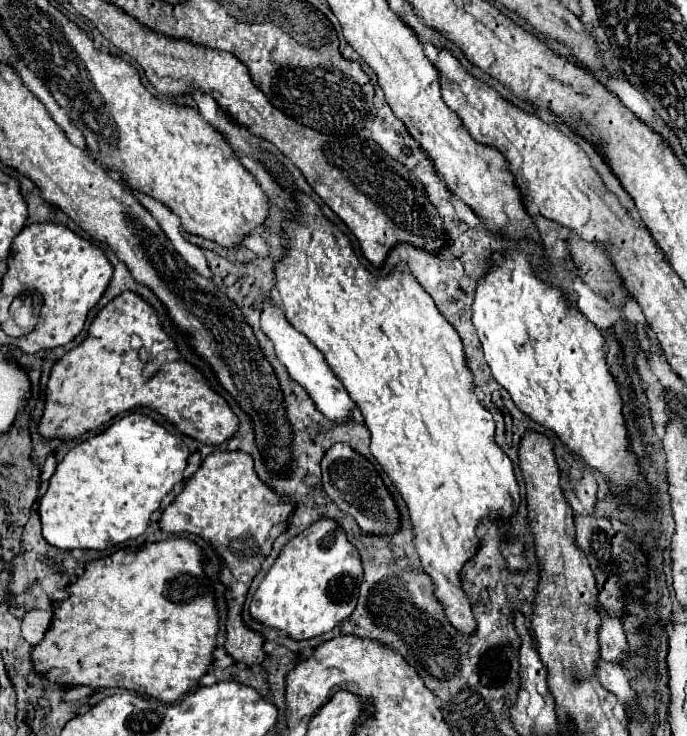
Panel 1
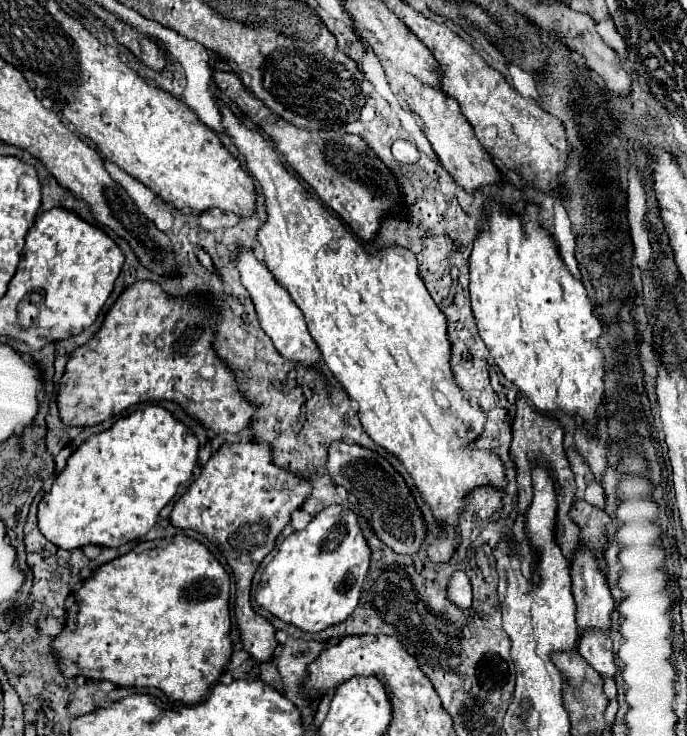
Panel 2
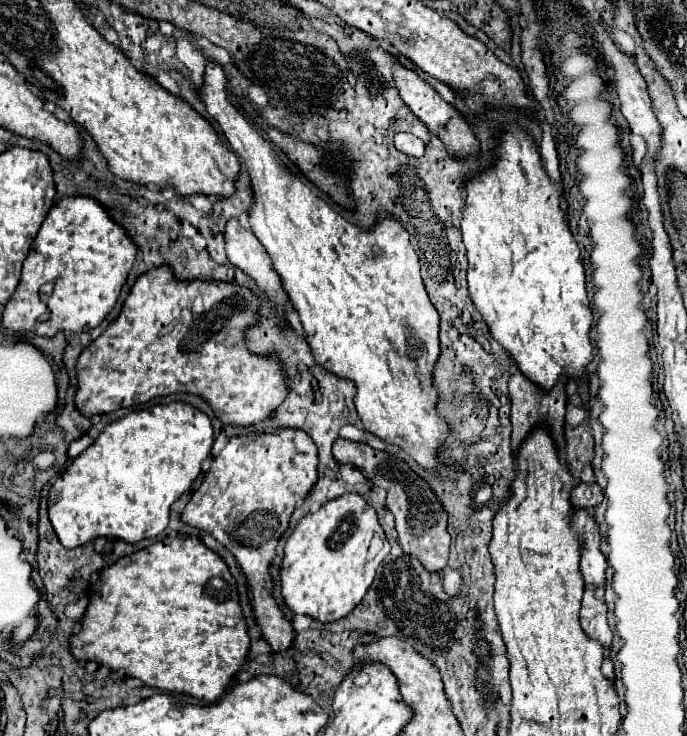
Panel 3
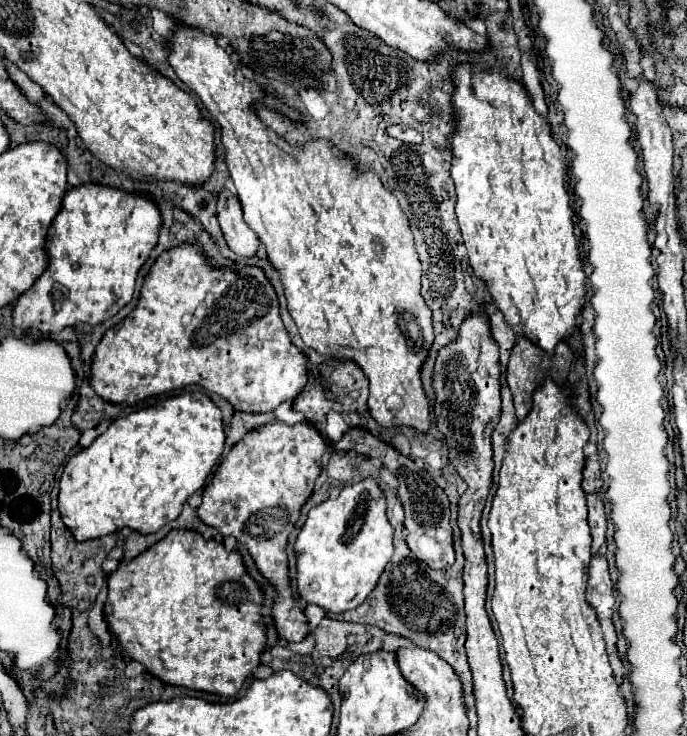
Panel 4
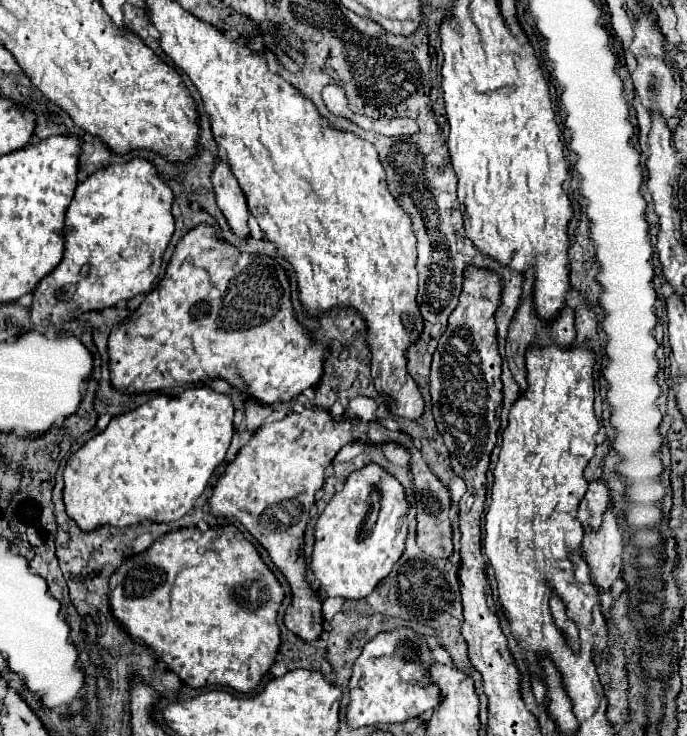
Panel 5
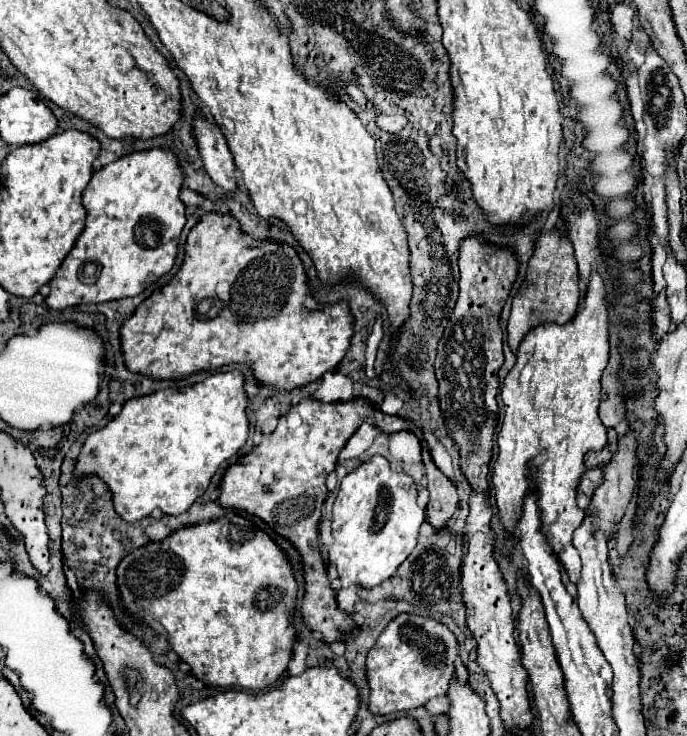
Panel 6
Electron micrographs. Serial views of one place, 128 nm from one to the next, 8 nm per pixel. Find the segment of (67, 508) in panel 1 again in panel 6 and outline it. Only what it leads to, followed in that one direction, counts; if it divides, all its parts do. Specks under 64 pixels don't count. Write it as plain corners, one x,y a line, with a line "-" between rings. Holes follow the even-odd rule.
232,370
232,372
218,372
218,374
212,374
212,376
208,376
206,380
202,380
202,382
198,382
198,384
192,384
192,386
186,386
186,388
182,388
182,390
166,388
166,390
158,390
158,392
152,392
152,394
146,394
146,396
140,396
140,398
130,398
130,400
124,404
124,408
120,410
120,414
116,414
104,428
92,432
92,434
86,438
86,442
84,442
84,446
82,446
82,452
80,452
80,456
78,456
78,462
76,462
76,476
82,476
82,474
96,474
96,476
100,476
100,478
108,484
108,488
112,490
112,500
114,500
116,512
118,512
124,520
128,520
128,522
136,522
136,520
142,520
142,518
150,516
154,508
160,508
164,514
174,514
174,516
186,512
186,510
192,506
192,502
194,502
198,496
202,496
202,494
206,492
206,488
208,488
212,476
216,474
218,466
220,466
226,458
234,456
234,454
246,444
246,440
248,440
250,420
248,420
248,394
244,392
244,382
246,382
246,376
244,376
240,370

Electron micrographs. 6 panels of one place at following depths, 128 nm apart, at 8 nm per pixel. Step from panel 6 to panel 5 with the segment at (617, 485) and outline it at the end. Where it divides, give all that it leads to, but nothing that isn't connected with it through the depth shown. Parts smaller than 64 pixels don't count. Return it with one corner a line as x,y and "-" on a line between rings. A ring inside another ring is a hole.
612,504
602,514
602,524
598,530
584,526
582,548
592,568
592,576
596,576
596,584
600,584
600,588
604,590
610,590
612,580
618,576
622,568
622,552
624,552
622,532

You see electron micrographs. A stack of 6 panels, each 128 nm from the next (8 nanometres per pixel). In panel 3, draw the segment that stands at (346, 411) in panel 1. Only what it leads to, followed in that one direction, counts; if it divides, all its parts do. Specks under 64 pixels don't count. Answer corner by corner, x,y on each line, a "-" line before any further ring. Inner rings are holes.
206,64
202,86
196,88
194,94
206,106
206,112
220,124
230,148
244,160
250,176
252,206
248,210
248,222
254,234
248,228
240,226
236,218
230,218
224,230
228,260
256,280
256,284
276,304
278,316
284,318
284,302
288,294
294,310
302,320
304,336
314,354
314,360
332,374
356,382
356,410
360,420
364,422
364,428
374,436
388,440
390,444
398,444
422,468
432,472
440,462
440,458
436,458
438,448
448,436
446,422
436,414
438,392
432,386
432,370
440,354
440,318
424,290
420,278
420,260
410,244
408,230
394,216
378,218
370,230
362,230
348,222
318,194
308,194
308,186
298,178
298,174
294,174
284,162
280,162
276,146
272,146
270,140
258,134
258,130
254,130
254,126
246,122
242,112
232,104
232,100
228,98
228,78
220,64

